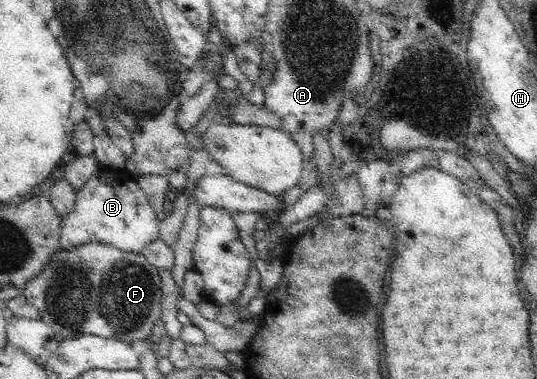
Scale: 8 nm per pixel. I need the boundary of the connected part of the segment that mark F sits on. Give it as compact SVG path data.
M90 241L68 250L60 247L43 271L24 285L22 294L62 339L91 334L104 338L118 337L132 344L133 341L148 339L153 325L162 315L162 281L157 269L142 253L125 252L109 244Z

